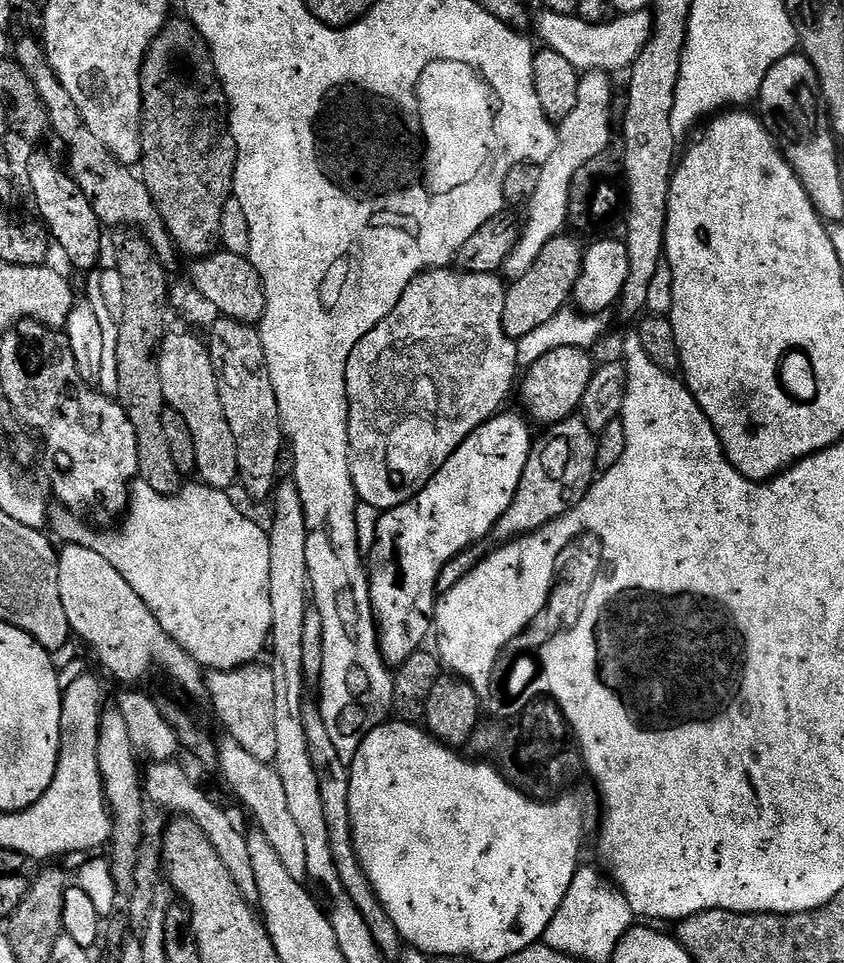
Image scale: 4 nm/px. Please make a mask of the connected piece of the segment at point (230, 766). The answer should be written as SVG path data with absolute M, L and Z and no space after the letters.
M227 734L221 737L221 740L218 740L218 765L220 764L221 770L224 771L225 778L232 783L237 798L248 807L249 814L256 819L255 827L264 832L270 846L278 850L278 858L282 858L286 870L290 870L295 880L303 881L308 876L305 839L302 838L302 833L290 814L289 800L286 798L286 789L282 786L282 778L278 778L272 764L254 758L254 754L245 750L244 745L238 743L235 738Z

